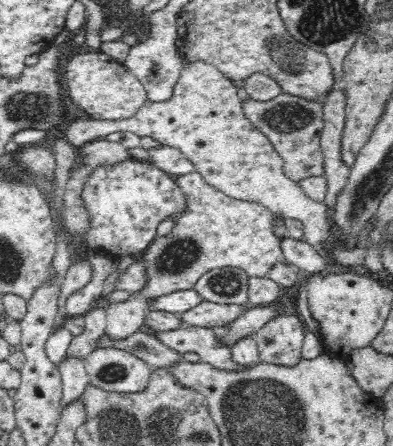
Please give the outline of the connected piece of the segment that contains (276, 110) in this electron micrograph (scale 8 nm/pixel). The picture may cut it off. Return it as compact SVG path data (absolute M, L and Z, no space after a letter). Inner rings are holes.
M287 93L268 101L256 101L251 97L242 100L244 115L275 147L284 160L284 173L294 181L324 174L324 154L320 147L320 136L324 128L322 102L307 100Z

